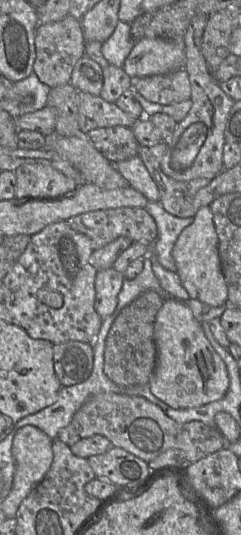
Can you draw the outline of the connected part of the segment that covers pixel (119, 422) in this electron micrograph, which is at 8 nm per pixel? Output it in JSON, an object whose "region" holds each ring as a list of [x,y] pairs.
{"region":[[[116,393],[90,397],[74,414],[70,423],[60,430],[57,439],[72,446],[93,435],[105,436],[113,446],[128,451],[146,463],[169,449],[181,450],[187,462],[194,463],[225,448],[225,438],[216,427],[200,421],[177,423],[144,397]]]}

